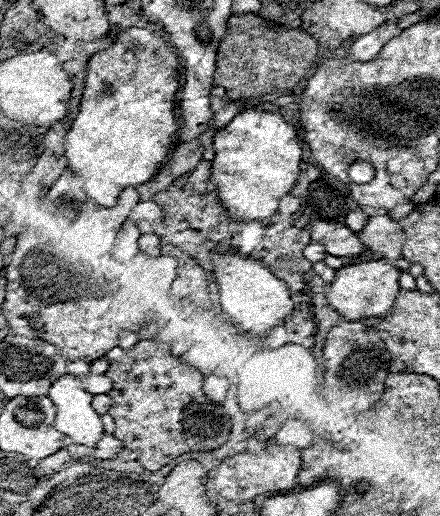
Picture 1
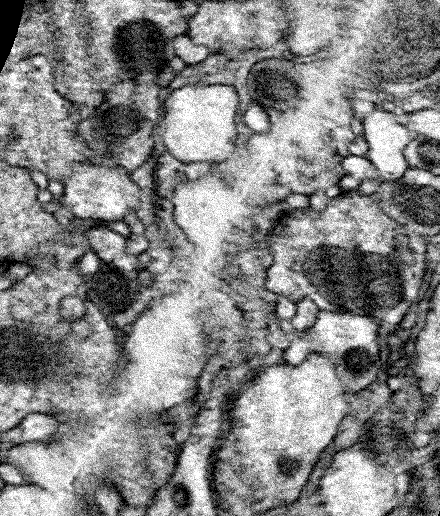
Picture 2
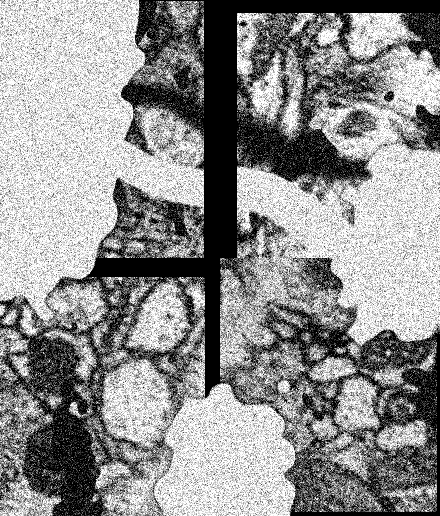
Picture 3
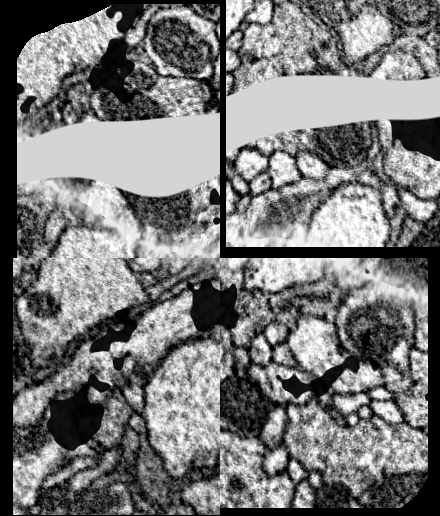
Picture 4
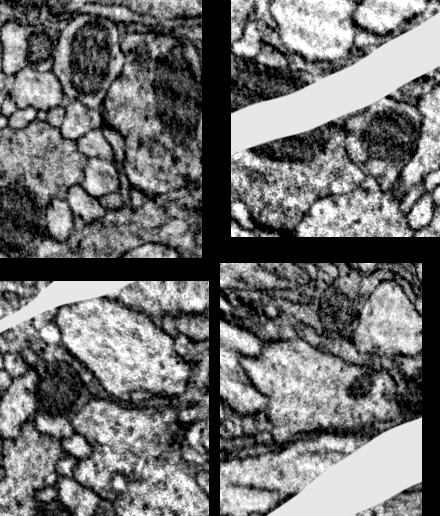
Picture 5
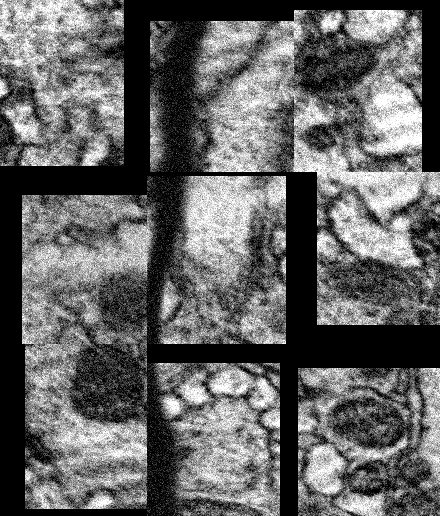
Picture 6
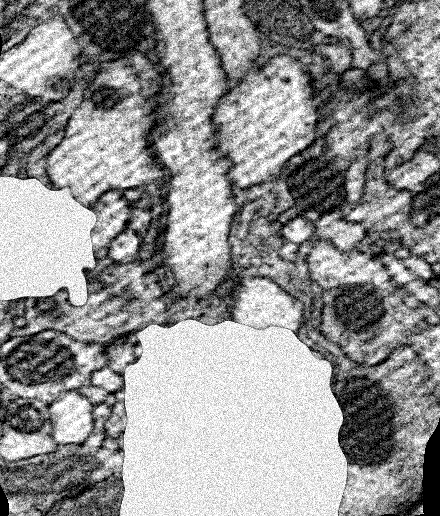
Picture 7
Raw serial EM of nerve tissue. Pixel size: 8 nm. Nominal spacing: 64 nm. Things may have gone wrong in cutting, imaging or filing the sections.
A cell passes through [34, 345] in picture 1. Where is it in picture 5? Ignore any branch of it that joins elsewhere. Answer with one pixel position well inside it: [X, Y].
[87, 65]

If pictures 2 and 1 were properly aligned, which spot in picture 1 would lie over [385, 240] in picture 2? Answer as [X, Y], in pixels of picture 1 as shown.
[51, 319]

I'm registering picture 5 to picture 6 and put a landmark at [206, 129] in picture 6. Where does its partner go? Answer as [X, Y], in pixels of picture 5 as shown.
[154, 317]

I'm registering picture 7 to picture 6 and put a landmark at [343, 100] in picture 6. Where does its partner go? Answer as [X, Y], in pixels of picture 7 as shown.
[93, 56]

